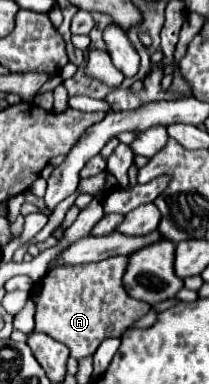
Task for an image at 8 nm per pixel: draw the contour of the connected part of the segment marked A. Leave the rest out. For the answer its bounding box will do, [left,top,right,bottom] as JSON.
[34,256,150,360]

